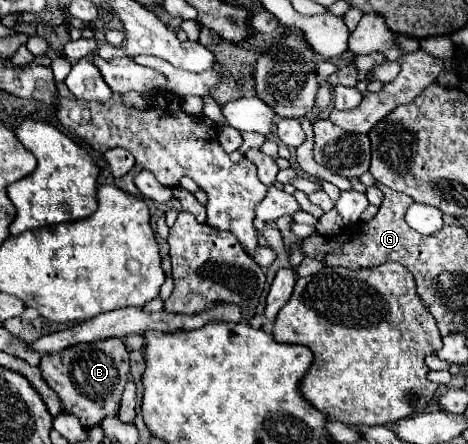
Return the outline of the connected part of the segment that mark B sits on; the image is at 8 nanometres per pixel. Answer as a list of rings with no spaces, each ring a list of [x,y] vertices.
[[[106,338],[94,344],[78,344],[64,352],[42,356],[42,378],[58,394],[64,412],[80,418],[84,428],[98,426],[104,418],[116,416],[130,372],[130,356],[120,338]]]

